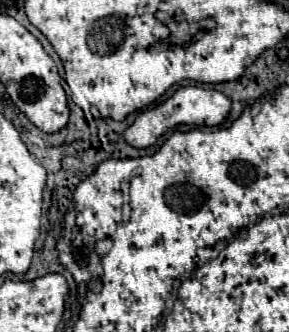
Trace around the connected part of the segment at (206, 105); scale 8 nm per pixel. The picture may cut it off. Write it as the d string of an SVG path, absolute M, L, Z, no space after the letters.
M181 86L171 98L167 98L163 104L157 104L153 108L147 108L137 114L135 122L123 132L123 138L127 144L135 148L149 148L155 144L155 140L169 128L177 124L193 124L193 126L217 126L225 120L229 114L231 100L213 88L201 88L201 86Z

